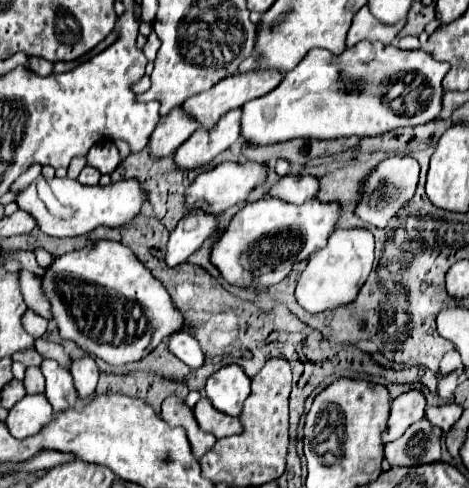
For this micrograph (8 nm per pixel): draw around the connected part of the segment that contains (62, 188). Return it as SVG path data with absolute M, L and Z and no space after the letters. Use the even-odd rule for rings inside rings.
M48 179L48 185L52 189L52 193L56 195L56 199L68 207L74 209L74 215L70 219L60 219L60 217L54 217L46 207L44 203L40 201L38 193L36 193L36 183L30 183L26 189L20 191L20 195L16 197L16 205L18 209L30 213L38 227L50 235L50 237L78 237L78 235L86 235L90 231L94 231L98 225L106 225L106 227L118 227L118 225L124 225L128 223L130 219L134 219L142 205L146 203L146 193L142 191L142 185L136 181L136 179L128 179L128 181L118 181L118 183L110 183L106 187L100 187L100 185L92 185L92 187L84 187L80 185L78 181L72 181L72 179Z

